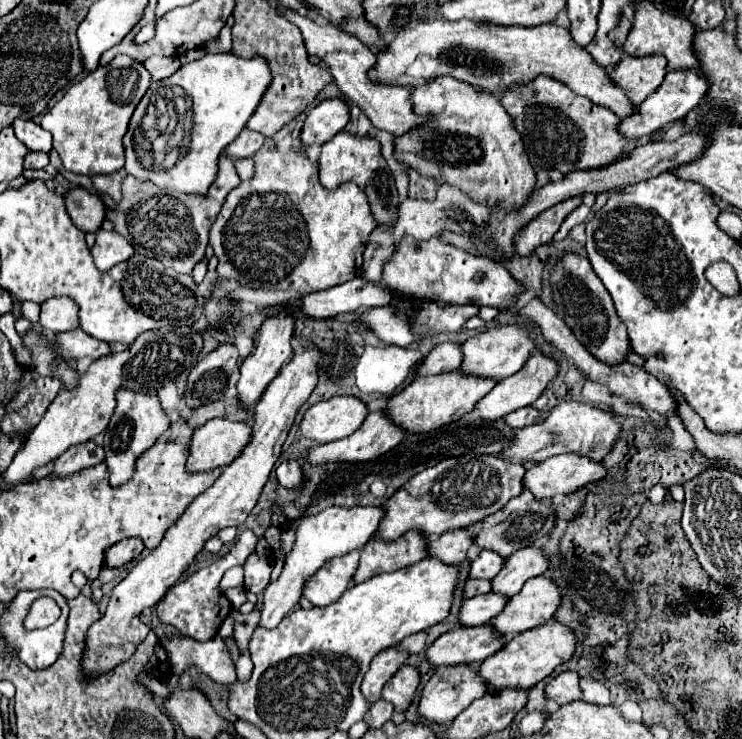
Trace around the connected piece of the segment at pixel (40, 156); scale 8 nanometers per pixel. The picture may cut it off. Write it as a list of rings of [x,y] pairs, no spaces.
[[[29,152],[25,156],[25,168],[43,170],[47,164],[49,164],[49,156],[45,152]]]

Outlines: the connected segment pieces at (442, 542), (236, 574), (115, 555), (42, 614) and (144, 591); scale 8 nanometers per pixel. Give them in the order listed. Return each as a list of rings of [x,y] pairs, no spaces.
[[[471,528],[443,532],[437,540],[429,542],[429,556],[445,560],[445,564],[459,566],[467,558],[467,550],[475,544],[475,532]]]
[[[235,566],[231,568],[223,580],[221,580],[221,588],[227,590],[227,588],[233,588],[233,586],[243,586],[243,568],[241,566]]]
[[[141,538],[121,540],[119,544],[111,546],[111,550],[107,550],[107,566],[109,566],[109,568],[123,566],[123,564],[127,564],[129,560],[137,558],[143,550],[145,550],[145,544],[143,544]]]
[[[41,596],[37,598],[31,608],[29,608],[29,614],[25,616],[23,620],[23,626],[27,630],[37,630],[37,628],[47,628],[51,626],[55,620],[59,618],[59,606],[47,598],[47,596]]]
[[[309,346],[301,354],[291,356],[291,360],[271,380],[271,384],[267,386],[267,390],[263,392],[261,400],[255,406],[251,444],[247,444],[247,448],[237,460],[233,460],[229,466],[223,468],[223,474],[211,488],[199,494],[191,502],[191,506],[187,506],[181,518],[165,532],[161,544],[155,550],[151,550],[145,558],[141,558],[137,566],[113,588],[107,612],[99,622],[91,626],[87,636],[83,666],[89,674],[97,676],[125,662],[137,648],[139,640],[145,640],[145,636],[151,630],[151,627],[139,620],[139,614],[145,608],[155,606],[165,596],[165,592],[181,578],[181,574],[189,568],[195,556],[203,550],[209,538],[217,536],[217,532],[227,526],[241,526],[245,522],[245,518],[257,504],[263,486],[269,480],[271,468],[281,456],[281,446],[295,422],[297,410],[301,408],[301,404],[305,404],[305,400],[317,386],[319,360],[321,350],[317,346]]]

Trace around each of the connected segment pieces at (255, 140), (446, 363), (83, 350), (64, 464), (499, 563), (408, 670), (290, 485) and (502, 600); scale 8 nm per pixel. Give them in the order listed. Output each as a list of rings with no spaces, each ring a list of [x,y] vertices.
[[[243,130],[233,144],[227,146],[227,154],[233,158],[249,158],[253,156],[265,142],[265,136],[253,130]]]
[[[445,342],[435,346],[429,356],[417,366],[419,372],[417,376],[427,376],[427,374],[441,374],[441,372],[451,372],[457,370],[459,364],[463,362],[463,352],[461,352],[461,344],[453,344],[453,342]]]
[[[81,328],[63,332],[63,334],[57,336],[57,340],[59,340],[59,346],[61,346],[71,358],[83,358],[83,356],[101,358],[101,356],[111,354],[107,342],[89,336],[89,334],[83,332]]]
[[[93,440],[83,442],[83,444],[75,444],[75,446],[67,448],[67,452],[63,452],[63,456],[59,456],[55,460],[53,474],[63,474],[63,476],[73,474],[73,472],[79,472],[79,470],[99,464],[103,458],[105,458],[103,448]]]
[[[483,550],[481,556],[477,560],[473,560],[469,576],[471,578],[487,578],[487,580],[491,580],[501,572],[503,564],[505,564],[503,556],[499,556],[493,550]]]
[[[405,664],[383,688],[383,698],[387,702],[391,702],[395,706],[397,712],[405,712],[413,698],[415,698],[415,692],[419,688],[419,680],[421,680],[421,674],[417,668]]]
[[[285,460],[277,466],[277,480],[283,488],[287,490],[301,490],[307,482],[307,478],[303,476],[303,470],[299,474],[299,462],[297,460]]]
[[[499,592],[469,598],[463,602],[463,608],[461,608],[461,616],[459,616],[461,624],[463,626],[487,624],[489,620],[493,620],[503,612],[507,602],[509,602],[509,596],[503,596]]]

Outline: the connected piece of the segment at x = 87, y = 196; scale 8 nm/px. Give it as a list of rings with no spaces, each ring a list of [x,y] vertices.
[[[71,188],[63,194],[65,208],[73,224],[81,232],[97,232],[105,220],[105,204],[99,196],[87,192],[85,188]]]

